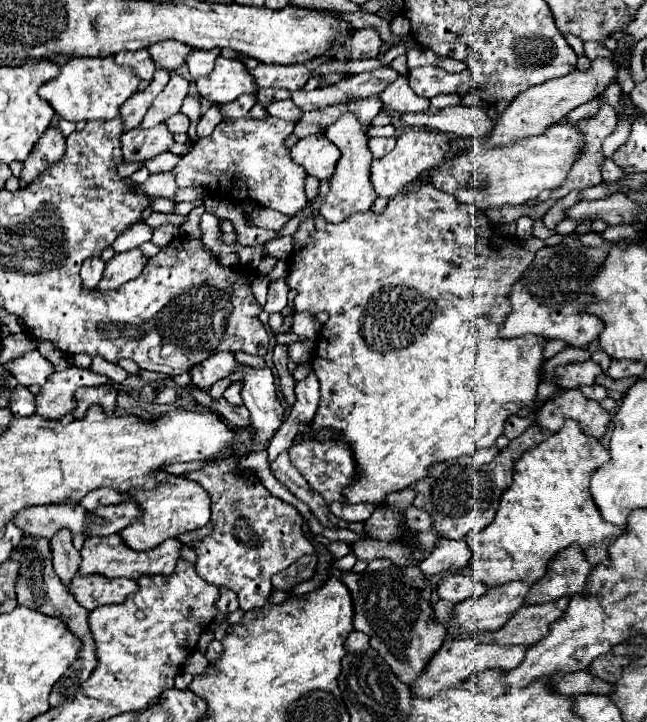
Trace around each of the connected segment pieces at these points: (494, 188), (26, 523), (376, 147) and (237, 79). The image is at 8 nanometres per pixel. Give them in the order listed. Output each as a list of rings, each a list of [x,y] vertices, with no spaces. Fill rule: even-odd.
[[[570,122],[554,124],[544,132],[544,136],[528,138],[514,146],[484,148],[478,142],[474,148],[458,154],[452,162],[444,162],[436,168],[432,184],[478,210],[502,204],[524,204],[526,200],[536,200],[542,190],[558,190],[566,180],[570,166],[578,160],[584,144],[584,132],[578,124]]]
[[[52,504],[40,508],[24,508],[14,516],[14,524],[30,536],[52,538],[60,530],[70,530],[72,534],[82,534],[88,538],[88,518],[90,512],[80,504]]]
[[[370,138],[368,148],[374,154],[374,158],[384,158],[396,144],[396,138]]]
[[[218,56],[216,68],[210,76],[196,80],[200,96],[212,104],[226,104],[236,100],[240,94],[254,94],[256,80],[240,58],[222,58]]]

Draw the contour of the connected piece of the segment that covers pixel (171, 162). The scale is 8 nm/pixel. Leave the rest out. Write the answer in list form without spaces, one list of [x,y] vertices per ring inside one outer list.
[[[166,152],[166,154],[160,154],[156,158],[150,158],[146,160],[146,168],[150,170],[150,174],[158,174],[158,172],[170,172],[176,164],[178,164],[180,156],[178,154],[172,154],[172,152]]]

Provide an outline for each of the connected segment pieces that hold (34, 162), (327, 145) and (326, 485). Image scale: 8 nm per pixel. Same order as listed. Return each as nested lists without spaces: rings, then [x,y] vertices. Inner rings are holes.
[[[52,124],[48,128],[48,132],[40,138],[40,142],[36,142],[34,150],[30,152],[30,156],[26,158],[20,178],[24,182],[38,180],[52,164],[56,164],[64,156],[64,150],[66,150],[66,138]]]
[[[312,134],[298,140],[290,148],[290,156],[294,162],[304,166],[310,176],[324,180],[332,178],[336,160],[340,158],[340,150],[330,140],[324,140],[324,134]]]
[[[310,438],[310,440],[294,442],[288,454],[290,454],[290,462],[298,468],[298,472],[302,472],[304,480],[310,484],[314,492],[318,492],[326,500],[326,504],[344,502],[342,490],[348,488],[356,480],[356,474],[358,474],[358,466],[356,466],[356,460],[352,458],[350,444],[344,444],[342,440],[320,442],[320,440]]]

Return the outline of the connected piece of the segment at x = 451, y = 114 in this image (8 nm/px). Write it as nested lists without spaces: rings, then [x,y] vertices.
[[[446,106],[446,108],[428,108],[424,112],[406,112],[400,114],[400,122],[406,126],[430,126],[432,130],[448,132],[454,136],[472,136],[472,138],[482,138],[494,124],[486,116],[482,108],[472,108],[472,106]]]

